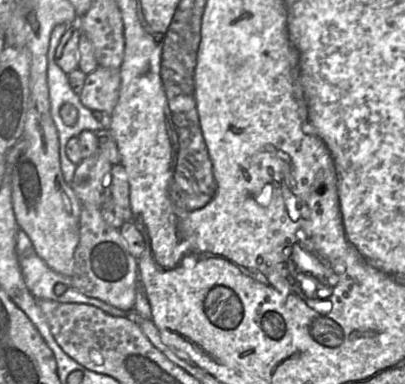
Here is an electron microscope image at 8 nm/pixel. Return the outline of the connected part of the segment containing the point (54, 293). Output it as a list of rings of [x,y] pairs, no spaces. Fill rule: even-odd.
[[[21,229],[16,236],[16,253],[24,282],[36,300],[46,299],[60,303],[85,303],[98,307],[113,316],[127,316],[125,311],[80,293],[73,286],[72,277],[50,269],[36,254],[31,240]]]

